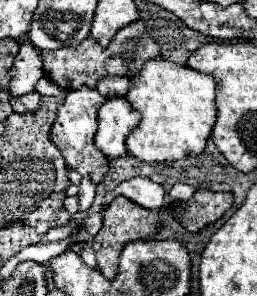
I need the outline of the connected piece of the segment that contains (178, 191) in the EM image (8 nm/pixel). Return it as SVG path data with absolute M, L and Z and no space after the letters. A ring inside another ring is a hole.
M175 184L171 190L169 190L169 198L173 202L183 202L183 200L189 200L193 196L195 188L189 186L189 184Z

